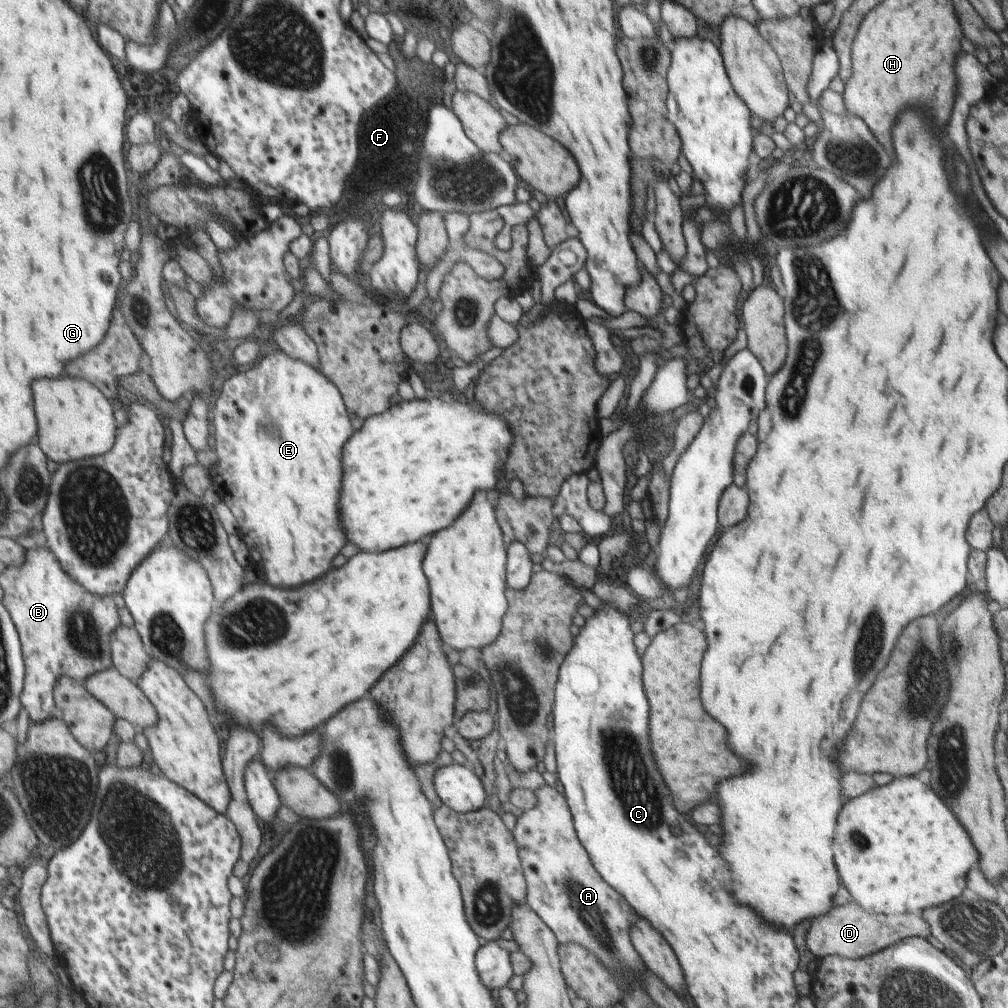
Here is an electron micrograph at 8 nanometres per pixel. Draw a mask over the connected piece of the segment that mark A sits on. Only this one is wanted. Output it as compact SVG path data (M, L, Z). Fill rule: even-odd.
M544 784L534 790L535 804L533 807L523 810L516 818L513 828L514 837L517 841L521 855L522 873L527 881L526 904L533 909L546 923L547 928L557 937L558 944L581 944L599 956L599 960L615 972L615 978L621 978L623 970L631 972L635 976L643 976L645 966L638 952L635 952L631 944L630 927L637 916L627 906L629 902L623 900L621 893L615 892L601 874L594 868L589 854L579 842L577 830L574 828L573 816L565 796L557 792L555 787Z

